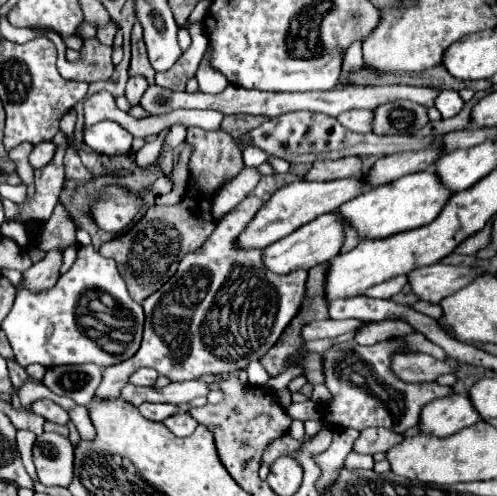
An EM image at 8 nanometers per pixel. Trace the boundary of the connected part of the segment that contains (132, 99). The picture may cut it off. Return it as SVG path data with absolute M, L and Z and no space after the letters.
M133 76L133 78L129 78L129 82L127 82L125 98L129 100L131 106L137 106L145 90L147 90L147 80L145 80L143 76Z

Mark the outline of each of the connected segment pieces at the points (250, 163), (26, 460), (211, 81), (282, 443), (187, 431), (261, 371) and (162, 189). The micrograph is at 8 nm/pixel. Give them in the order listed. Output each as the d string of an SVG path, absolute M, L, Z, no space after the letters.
M253 146L243 150L243 164L245 164L245 168L257 168L257 166L261 166L261 162L267 162L267 158L269 156L265 156L263 150L257 150Z
M19 430L17 432L17 442L19 442L19 452L23 456L23 464L25 464L27 474L33 480L37 480L37 472L35 472L35 466L33 466L33 460L31 460L31 446L35 442L35 434L31 430Z
M207 56L203 58L203 62L201 62L199 70L197 70L197 80L199 80L199 90L207 92L207 94L223 92L227 88L227 84L229 84L221 72L207 66Z
M289 434L283 435L281 438L275 439L269 446L265 449L262 456L262 464L272 464L278 457L291 454L298 450L304 442L307 442L311 436L305 434L305 438L301 441L297 441L291 437Z
M177 412L177 416L169 416L169 420L163 420L163 424L175 436L191 436L195 432L195 428L197 428L197 422L185 412Z
M258 360L251 361L247 367L248 382L252 386L263 387L270 376Z
M163 176L163 178L159 178L157 182L153 182L153 186L151 186L149 190L151 190L153 196L159 196L159 194L171 192L171 188L173 188L173 182L169 180L169 176Z

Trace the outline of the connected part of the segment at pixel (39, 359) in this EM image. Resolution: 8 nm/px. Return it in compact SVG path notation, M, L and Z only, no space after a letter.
M79 246L73 266L57 280L57 284L51 290L41 294L33 294L29 290L17 292L15 304L11 312L5 316L1 328L5 330L9 344L15 352L15 360L21 366L41 364L45 368L51 368L59 364L93 362L105 368L137 354L143 334L143 308L129 296L127 286L121 274L117 272L113 260L103 258L97 250L93 250L93 246Z

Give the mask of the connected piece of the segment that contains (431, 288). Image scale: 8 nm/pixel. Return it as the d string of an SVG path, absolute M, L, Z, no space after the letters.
M433 264L425 268L417 268L407 274L409 286L419 300L439 304L449 294L457 292L469 280L473 280L479 272L479 266L465 268L465 266L447 266L447 264Z

